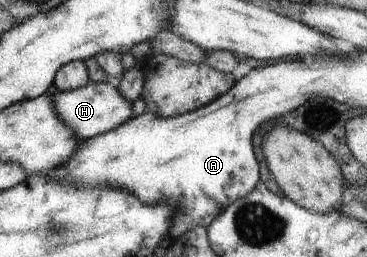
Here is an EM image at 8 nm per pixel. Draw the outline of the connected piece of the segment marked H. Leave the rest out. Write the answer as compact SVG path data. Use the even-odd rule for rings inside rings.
M90 81L85 86L75 90L59 91L51 96L52 103L58 117L70 128L74 136L81 140L93 138L99 133L117 128L121 123L128 121L132 116L131 101L109 83Z

